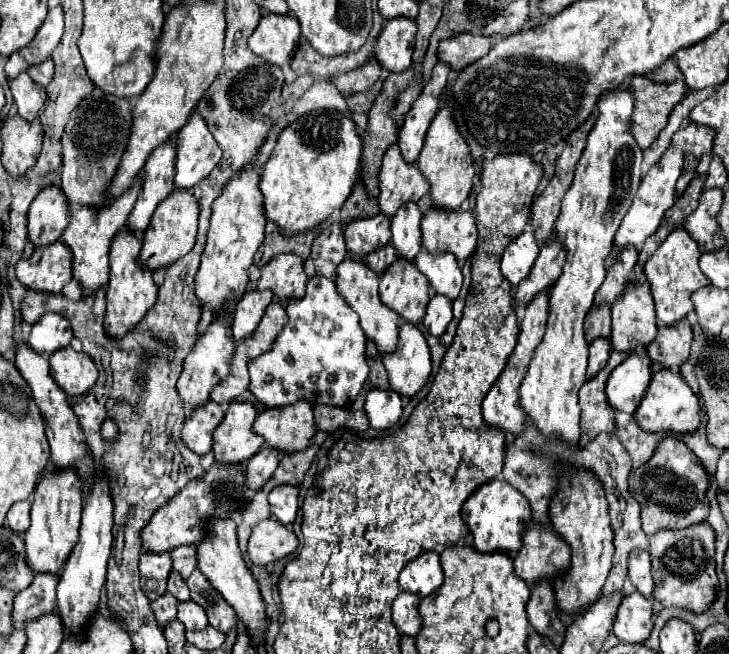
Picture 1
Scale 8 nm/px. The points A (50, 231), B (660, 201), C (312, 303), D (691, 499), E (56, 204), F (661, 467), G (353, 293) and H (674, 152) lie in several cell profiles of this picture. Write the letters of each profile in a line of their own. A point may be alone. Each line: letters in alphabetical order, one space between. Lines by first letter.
A E
B H
C
D F
G

